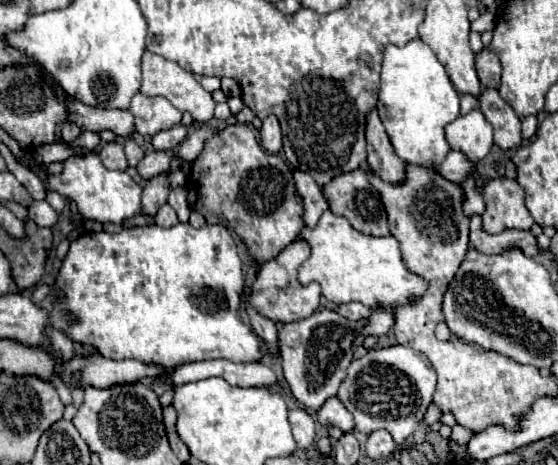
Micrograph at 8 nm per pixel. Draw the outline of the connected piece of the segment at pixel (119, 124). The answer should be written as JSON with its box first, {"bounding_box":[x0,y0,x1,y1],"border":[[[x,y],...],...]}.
{"bounding_box":[70,101,134,137],"border":[[[74,101],[70,105],[70,121],[74,121],[82,131],[110,129],[120,137],[130,137],[134,133],[134,117],[126,109],[98,109]]]}

